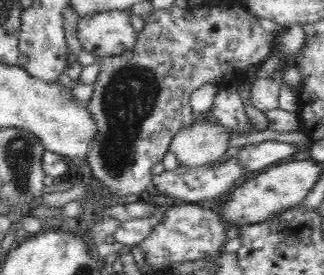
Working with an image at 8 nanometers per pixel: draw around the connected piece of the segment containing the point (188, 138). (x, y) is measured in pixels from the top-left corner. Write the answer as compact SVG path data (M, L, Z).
M194 122L174 136L169 151L183 166L201 166L218 161L230 149L230 135L232 130L220 122Z

